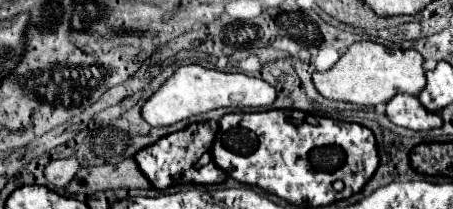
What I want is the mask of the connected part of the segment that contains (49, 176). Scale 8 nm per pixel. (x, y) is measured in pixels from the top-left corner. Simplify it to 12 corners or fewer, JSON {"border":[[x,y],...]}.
{"border":[[75,157],[49,161],[45,179],[63,189],[79,171]]}

